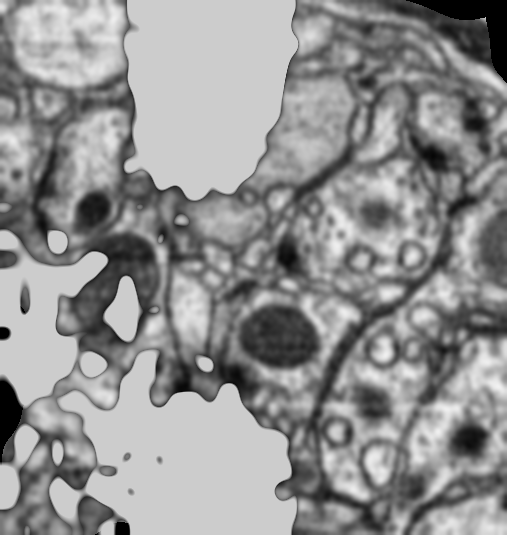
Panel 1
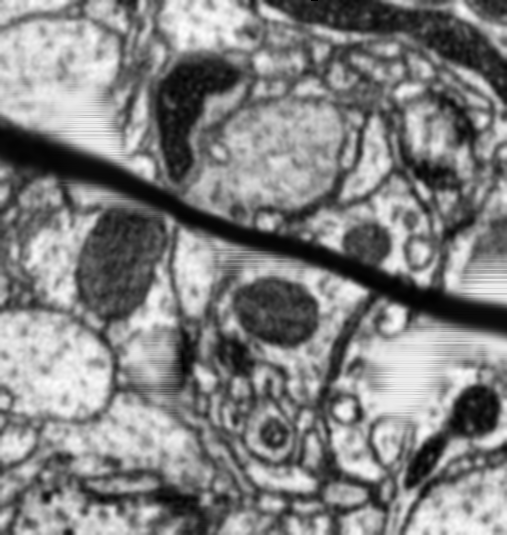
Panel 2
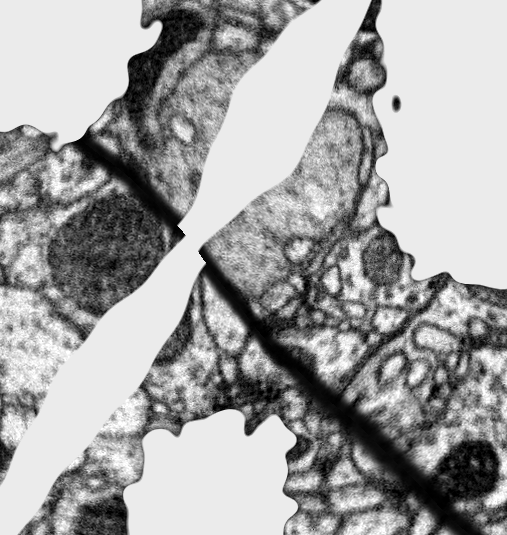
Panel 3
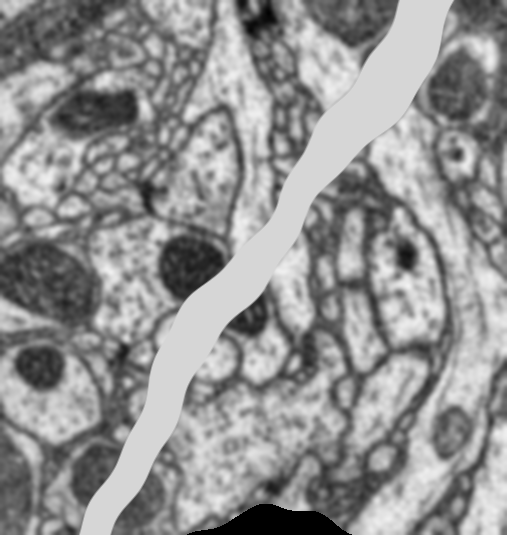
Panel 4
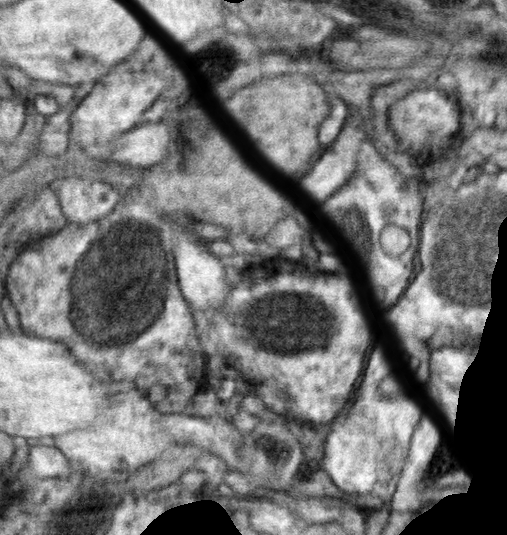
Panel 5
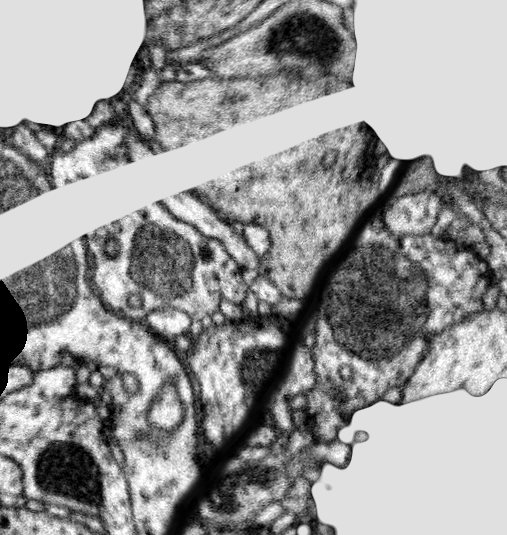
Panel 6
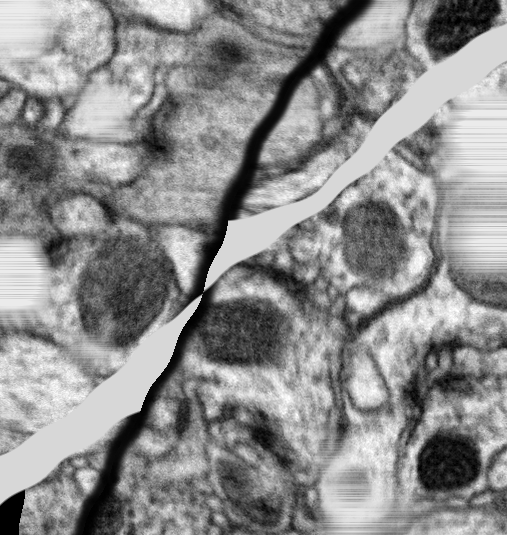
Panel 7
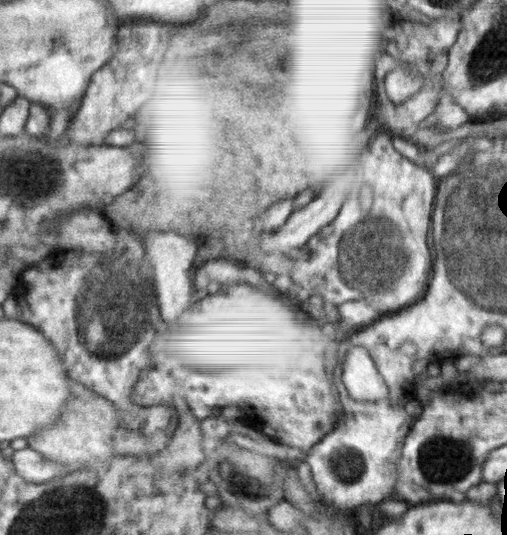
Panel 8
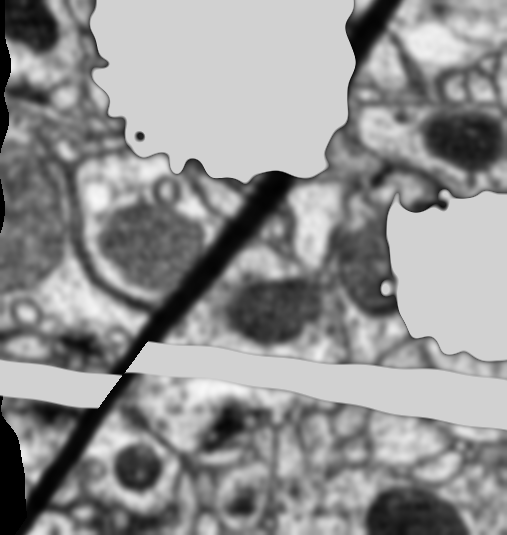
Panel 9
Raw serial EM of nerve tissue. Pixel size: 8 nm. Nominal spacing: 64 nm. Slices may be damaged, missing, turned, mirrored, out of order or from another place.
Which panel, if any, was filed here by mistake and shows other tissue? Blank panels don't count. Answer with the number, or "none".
4

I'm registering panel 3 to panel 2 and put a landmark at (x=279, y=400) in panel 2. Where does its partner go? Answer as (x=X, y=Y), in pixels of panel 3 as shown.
(x=308, y=411)

